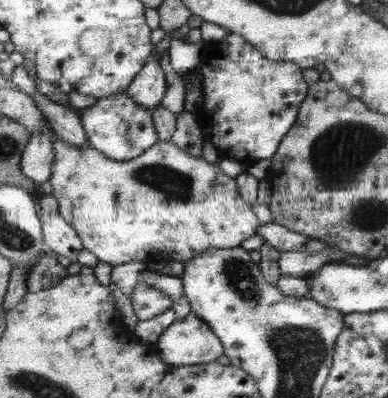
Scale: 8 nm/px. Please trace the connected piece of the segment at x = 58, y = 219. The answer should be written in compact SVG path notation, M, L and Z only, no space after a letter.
M53 194L41 195L40 213L49 251L74 260L76 254L84 249L84 244L74 225L61 213L61 201L58 197Z

